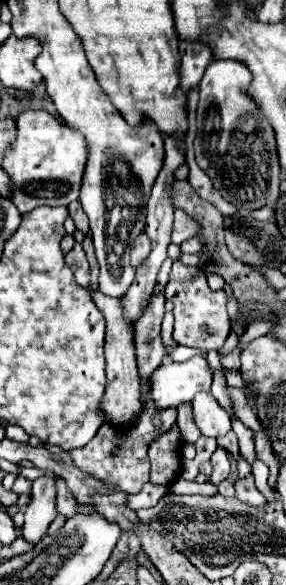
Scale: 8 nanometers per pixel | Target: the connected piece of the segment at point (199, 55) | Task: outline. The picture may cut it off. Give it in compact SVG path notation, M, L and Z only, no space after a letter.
M180 41L180 55L182 55L182 67L180 67L182 91L190 93L190 89L200 83L208 63L212 61L212 51L202 43Z

